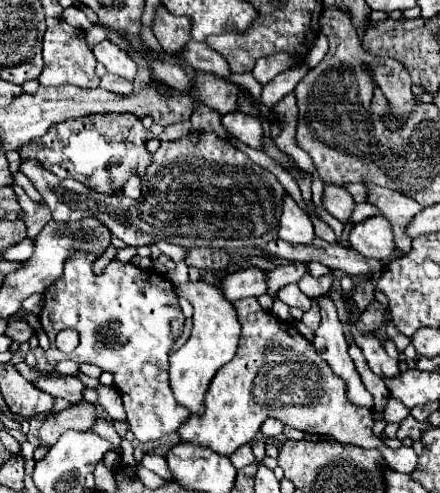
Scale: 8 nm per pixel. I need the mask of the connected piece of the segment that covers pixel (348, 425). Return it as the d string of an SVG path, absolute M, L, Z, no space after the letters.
M257 297L237 299L233 307L241 323L237 353L213 377L207 389L203 417L189 417L185 425L179 427L177 433L183 441L211 447L219 455L231 455L241 445L251 443L261 423L267 417L273 417L283 425L305 433L333 437L339 443L353 443L363 449L379 449L387 465L399 473L411 473L415 469L417 455L413 447L395 451L375 437L371 409L363 409L347 401L343 379L331 373L329 365L319 357L315 347L291 323L283 323L271 311L261 309Z

